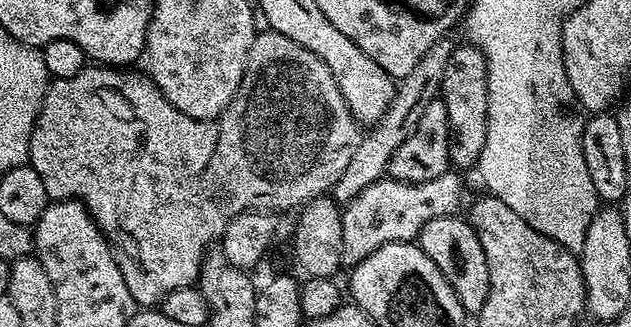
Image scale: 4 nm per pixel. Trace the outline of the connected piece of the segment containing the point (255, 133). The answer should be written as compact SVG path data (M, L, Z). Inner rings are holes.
M264 29L259 32L254 45L248 54L246 69L242 81L238 85L238 93L230 101L223 113L217 119L195 119L186 117L159 91L156 84L152 82L147 74L124 75L123 70L113 69L107 65L88 65L82 73L78 73L69 79L57 79L48 88L44 100L40 106L40 112L36 118L36 124L30 137L30 149L28 150L28 163L42 177L42 185L46 185L46 193L49 200L58 199L79 199L84 208L92 215L92 220L99 225L100 232L108 238L112 245L118 265L122 269L122 277L126 277L126 289L130 289L130 297L139 304L144 295L148 299L160 301L156 295L163 299L168 294L174 293L174 289L193 286L199 280L200 267L204 264L205 255L209 254L212 242L219 240L224 234L226 225L235 215L241 215L244 211L267 211L269 213L281 213L292 207L292 183L296 186L297 204L303 205L309 199L316 199L317 196L331 192L336 182L342 177L346 165L350 165L350 157L354 157L354 149L358 149L362 138L361 124L350 113L330 69L310 49L302 49L298 41L290 41L290 37L282 37L282 33L271 29ZM210 163L210 173L204 175L204 167ZM124 207L132 207L132 219L128 219L128 211Z

